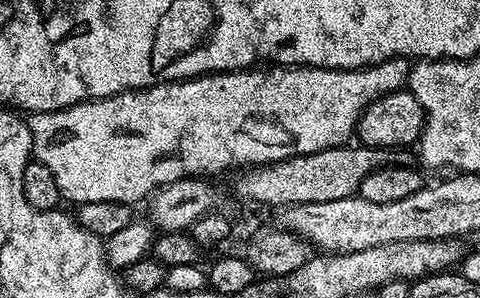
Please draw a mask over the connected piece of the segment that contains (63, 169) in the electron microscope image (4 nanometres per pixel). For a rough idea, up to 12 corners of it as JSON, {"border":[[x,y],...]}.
{"border":[[411,61],[250,67],[27,120],[66,202],[346,144]]}

